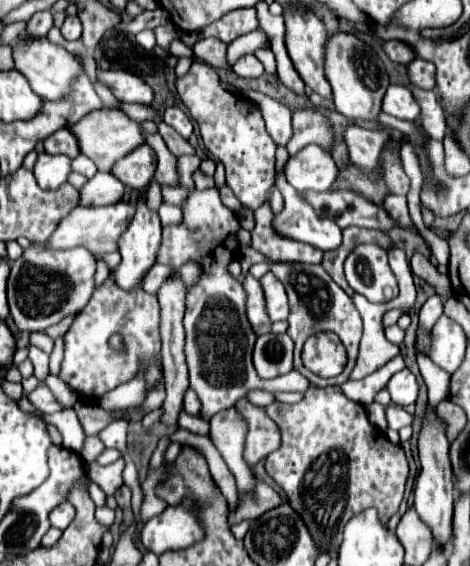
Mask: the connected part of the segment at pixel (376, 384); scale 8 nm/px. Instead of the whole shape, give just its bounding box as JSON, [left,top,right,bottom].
[340,354,404,406]

